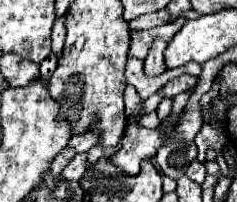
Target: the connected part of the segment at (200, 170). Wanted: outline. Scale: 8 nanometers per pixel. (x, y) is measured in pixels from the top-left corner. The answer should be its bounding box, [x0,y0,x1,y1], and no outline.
[187,162,205,184]

